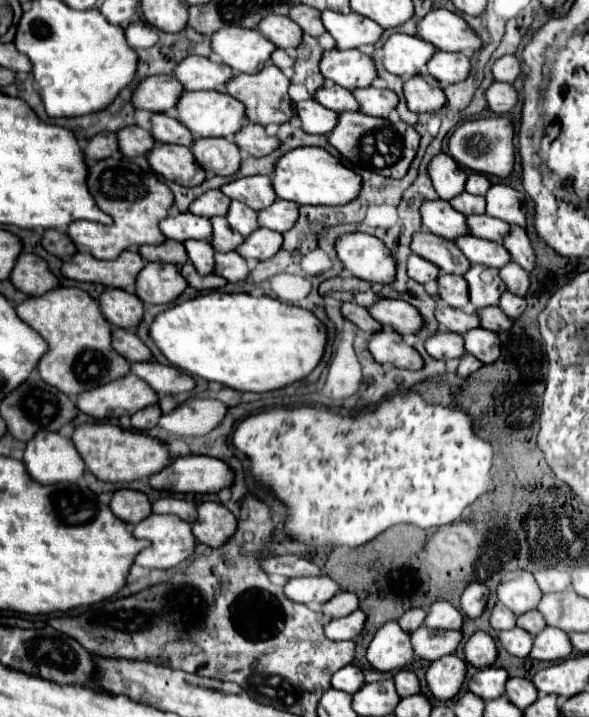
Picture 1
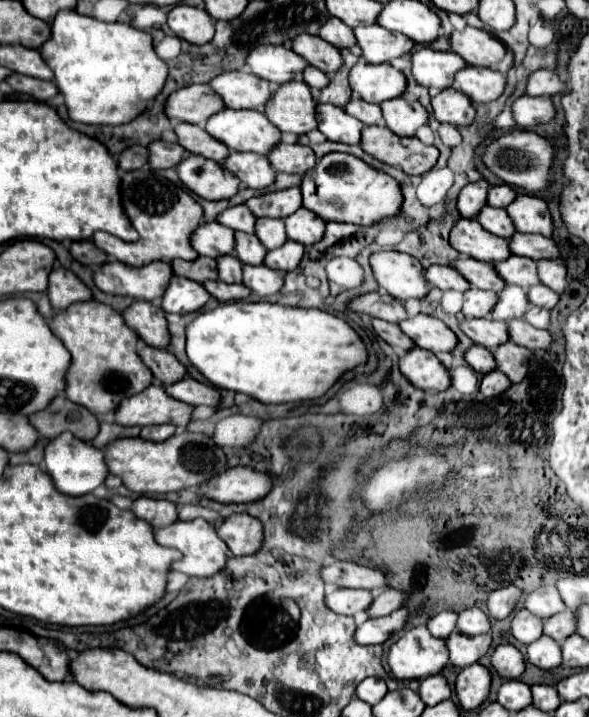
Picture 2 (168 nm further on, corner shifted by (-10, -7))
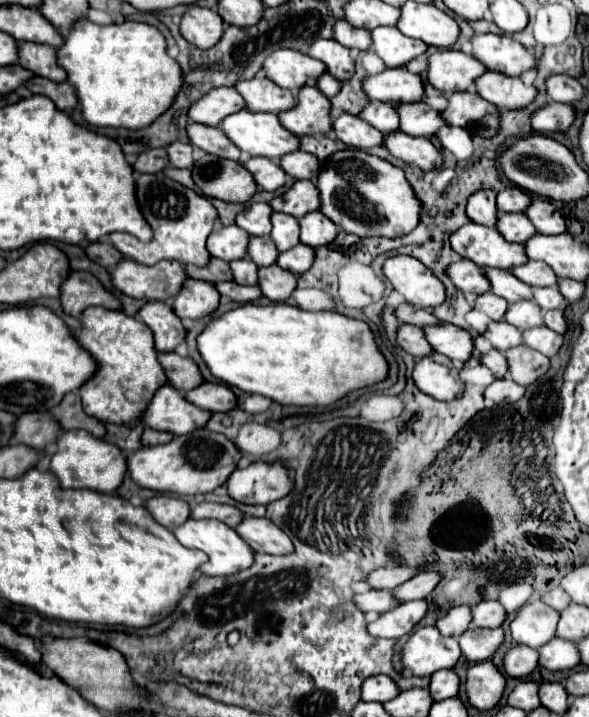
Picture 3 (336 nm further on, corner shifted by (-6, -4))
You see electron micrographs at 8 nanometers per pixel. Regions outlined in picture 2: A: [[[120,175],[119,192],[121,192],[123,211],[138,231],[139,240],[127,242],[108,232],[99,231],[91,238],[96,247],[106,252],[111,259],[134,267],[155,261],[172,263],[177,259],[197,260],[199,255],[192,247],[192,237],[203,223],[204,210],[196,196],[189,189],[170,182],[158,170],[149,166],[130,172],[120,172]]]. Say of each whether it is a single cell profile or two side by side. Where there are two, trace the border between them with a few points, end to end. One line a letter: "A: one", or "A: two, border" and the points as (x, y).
A: one

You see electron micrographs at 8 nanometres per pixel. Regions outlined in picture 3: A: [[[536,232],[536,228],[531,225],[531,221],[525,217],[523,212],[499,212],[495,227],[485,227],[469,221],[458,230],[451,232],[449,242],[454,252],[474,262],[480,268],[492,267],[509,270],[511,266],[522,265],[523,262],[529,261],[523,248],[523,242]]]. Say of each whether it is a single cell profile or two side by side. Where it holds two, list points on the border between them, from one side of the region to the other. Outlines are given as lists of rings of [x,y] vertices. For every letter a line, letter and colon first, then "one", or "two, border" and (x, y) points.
A: two, border (495, 227), (507, 240), (522, 244)

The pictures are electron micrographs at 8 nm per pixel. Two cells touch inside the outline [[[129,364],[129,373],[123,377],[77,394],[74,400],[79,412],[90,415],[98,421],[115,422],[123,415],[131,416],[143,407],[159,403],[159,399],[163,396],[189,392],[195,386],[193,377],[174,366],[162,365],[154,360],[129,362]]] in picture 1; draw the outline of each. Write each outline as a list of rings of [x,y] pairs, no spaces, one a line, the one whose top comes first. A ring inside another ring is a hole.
[[[154,360],[129,362],[129,364],[129,373],[145,381],[159,398],[189,392],[195,386],[193,377],[174,366],[162,365]]]
[[[127,373],[119,379],[77,394],[75,400],[79,412],[98,421],[116,421],[123,415],[131,416],[153,403],[159,403],[159,395],[145,381]]]

